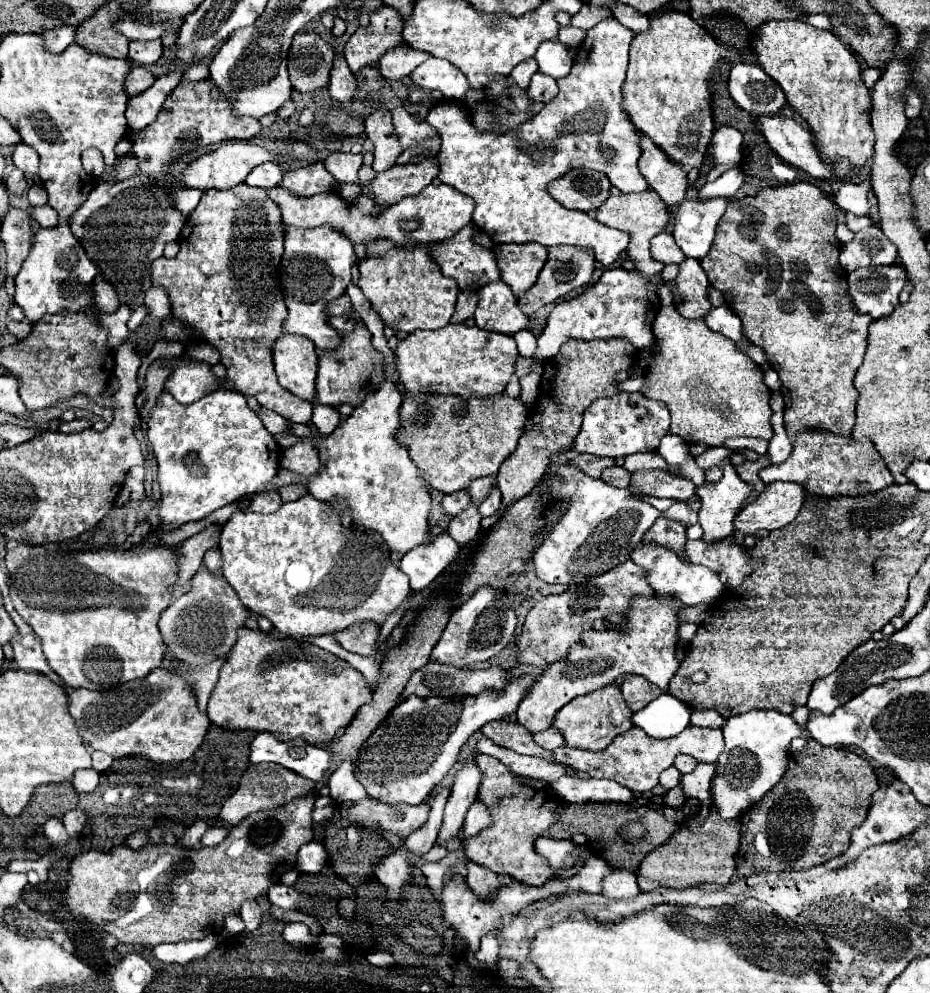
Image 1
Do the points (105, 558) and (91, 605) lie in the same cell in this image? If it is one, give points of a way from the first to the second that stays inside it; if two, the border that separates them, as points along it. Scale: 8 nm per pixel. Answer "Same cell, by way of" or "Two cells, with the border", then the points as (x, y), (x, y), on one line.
Same cell, by way of (127, 588)

